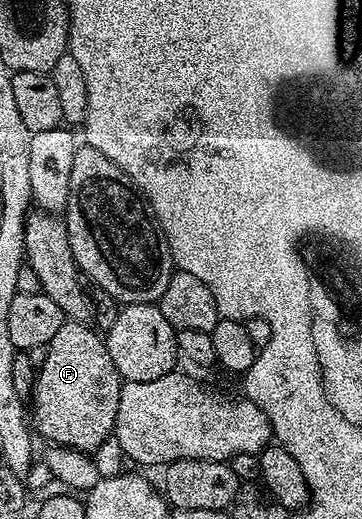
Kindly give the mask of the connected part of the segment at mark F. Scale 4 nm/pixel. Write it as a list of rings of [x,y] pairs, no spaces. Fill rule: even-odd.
[[[67,320],[53,334],[47,348],[45,364],[35,373],[35,388],[29,397],[34,431],[51,440],[47,442],[52,445],[76,448],[79,454],[95,454],[91,452],[112,439],[121,387],[120,374],[113,366],[113,358],[109,358],[107,341],[90,323]]]

